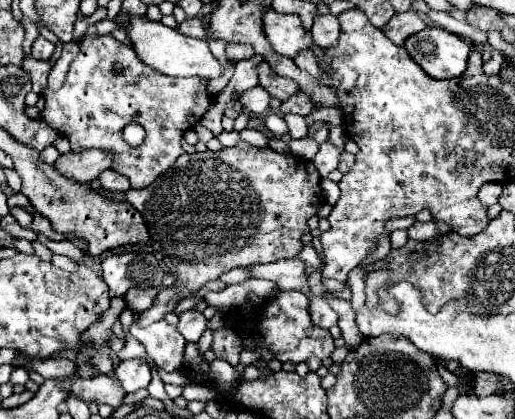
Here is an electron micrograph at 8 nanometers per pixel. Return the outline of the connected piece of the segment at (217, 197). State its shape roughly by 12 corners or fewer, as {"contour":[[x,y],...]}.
{"contour":[[240,141],[126,191],[174,287],[302,251],[312,161]]}

